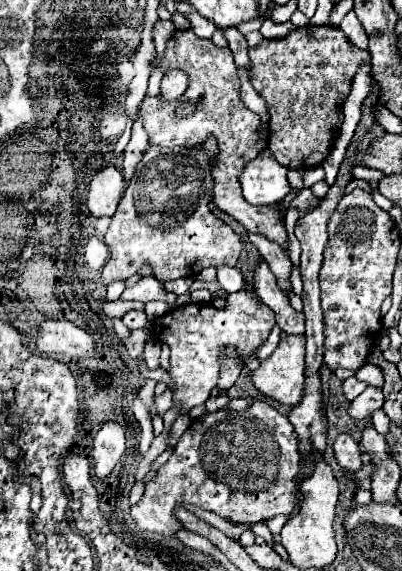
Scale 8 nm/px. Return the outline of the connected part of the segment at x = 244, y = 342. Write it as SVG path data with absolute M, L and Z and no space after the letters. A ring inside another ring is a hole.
M246 287L246 291L230 293L224 309L214 309L212 305L196 303L196 305L180 305L176 311L170 311L154 321L154 337L158 341L168 343L170 347L170 377L174 383L174 405L180 407L180 415L190 413L192 407L202 405L212 387L218 381L220 369L220 353L226 345L234 345L242 363L252 359L252 351L258 349L272 331L272 311L258 303L254 297L254 289Z

